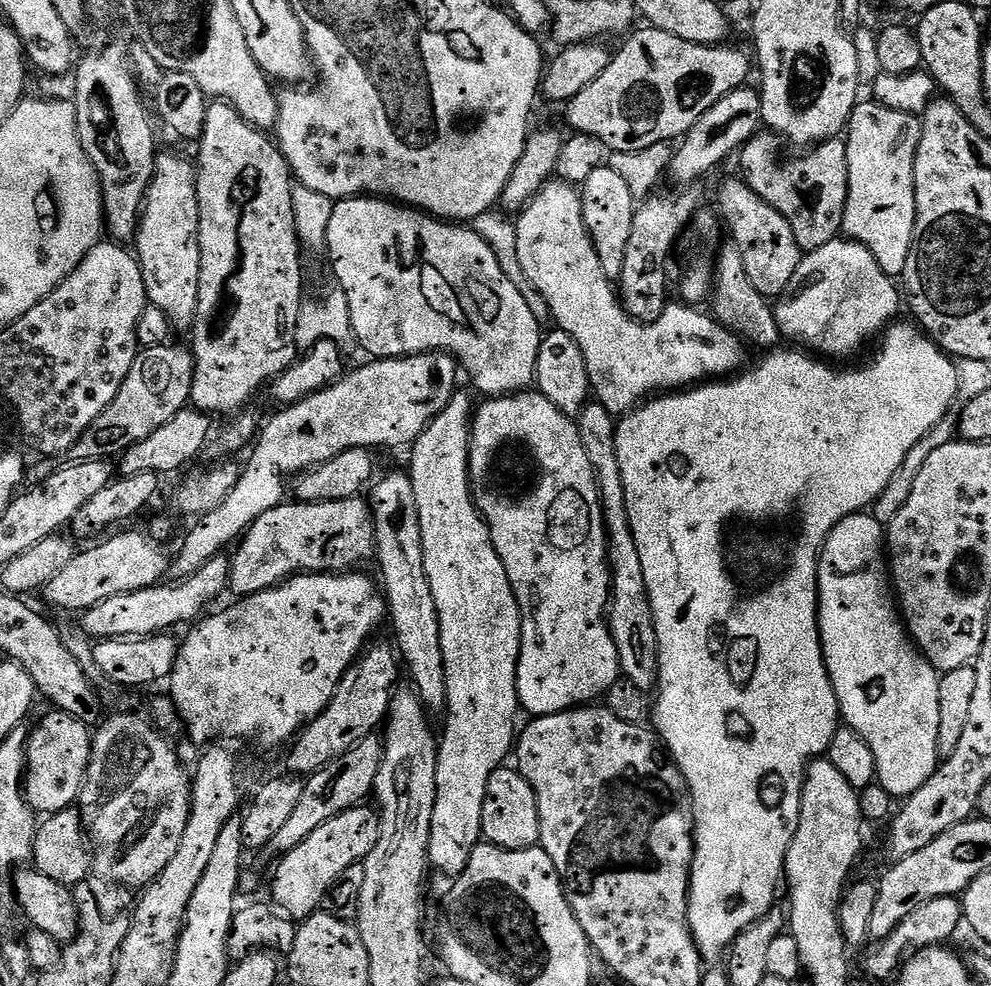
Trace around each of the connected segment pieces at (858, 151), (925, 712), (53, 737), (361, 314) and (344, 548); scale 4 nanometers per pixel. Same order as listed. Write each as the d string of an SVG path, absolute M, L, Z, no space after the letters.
M857 103L846 129L848 201L842 232L847 239L864 244L887 276L900 278L906 270L914 238L914 158L920 141L921 117L867 103Z
M857 514L842 518L834 530L826 538L824 547L820 550L820 565L818 566L818 590L820 591L820 641L824 651L824 661L830 682L834 686L834 694L838 698L841 721L852 728L862 738L866 738L866 746L870 746L876 763L876 778L878 783L888 791L893 798L907 798L914 795L936 773L942 757L938 750L938 686L941 673L933 668L924 653L916 647L908 634L907 627L902 619L898 601L890 579L890 565L886 559L886 528L879 524L871 514Z
M59 710L49 713L36 729L31 729L28 737L28 771L24 778L24 794L28 797L28 805L37 814L61 812L79 801L92 757L93 733L89 725Z
M358 196L333 203L330 214L330 226L326 230L326 253L332 259L332 272L336 275L335 283L344 289L350 302L350 322L355 343L361 344L372 358L395 360L397 356L413 356L423 352L447 352L456 357L459 367L468 371L472 384L488 398L511 396L514 392L523 392L533 387L536 378L536 359L542 339L542 322L534 318L530 306L526 306L526 298L510 282L510 278L502 270L494 250L484 240L483 235L471 226L460 222L445 222L435 216L417 209L407 207L387 198L369 198Z
M346 498L338 502L310 502L309 504L302 504L299 502L285 502L274 506L274 510L266 510L266 514L262 514L262 518L248 527L247 532L240 537L238 543L235 545L234 551L230 556L230 563L232 569L228 575L228 586L231 595L236 595L236 598L243 598L245 596L253 596L262 590L270 590L274 586L281 584L283 580L288 580L292 576L299 576L309 572L350 572L364 566L368 559L373 559L376 552L376 522L372 519L372 510L369 501L364 498Z

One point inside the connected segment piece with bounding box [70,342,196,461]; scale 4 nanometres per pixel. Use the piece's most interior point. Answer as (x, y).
(159, 385)

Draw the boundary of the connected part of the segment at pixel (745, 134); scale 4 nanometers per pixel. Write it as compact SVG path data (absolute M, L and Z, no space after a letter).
M750 86L736 88L726 94L706 113L702 114L698 122L691 127L686 136L679 143L673 153L669 166L669 177L678 183L678 186L690 184L704 177L710 170L722 163L731 152L732 155L742 148L745 141L755 133L760 126L761 100L757 89Z

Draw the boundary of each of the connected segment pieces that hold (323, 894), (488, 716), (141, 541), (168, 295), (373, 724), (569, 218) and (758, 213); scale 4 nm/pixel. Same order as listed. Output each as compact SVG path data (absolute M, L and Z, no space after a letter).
M357 806L330 818L310 838L298 842L279 857L276 877L272 880L272 896L277 909L283 910L297 922L303 922L325 903L334 882L357 862L363 862L380 841L380 814L375 807Z
M457 390L450 398L448 405L433 416L426 426L424 433L411 445L412 468L410 475L414 486L415 498L418 502L418 514L422 526L422 550L426 562L426 578L430 578L430 590L434 593L434 602L438 606L438 622L440 623L440 637L442 638L442 658L446 666L446 715L444 720L444 736L439 737L436 749L436 797L434 798L434 818L430 818L430 842L428 843L428 862L433 869L436 868L447 878L461 876L470 862L470 854L482 840L482 802L486 802L486 786L490 786L490 774L494 774L505 763L504 760L513 755L514 745L518 739L518 724L516 728L516 715L521 715L520 695L516 685L516 671L520 661L520 639L522 638L522 622L520 621L520 604L512 589L506 566L498 554L492 541L492 532L488 529L488 521L480 513L476 504L476 497L472 495L472 477L468 475L468 459L472 453L472 418L474 403L464 390Z
M128 530L117 531L85 547L88 548L85 552L84 549L77 551L76 557L42 589L42 596L56 608L83 614L88 609L106 602L106 598L130 594L143 588L153 588L161 583L170 572L170 552L164 549L167 547L147 531L124 531Z
M161 151L156 157L156 175L144 199L144 211L140 213L140 226L134 237L134 255L140 262L142 278L146 286L148 303L162 310L173 329L191 329L198 310L198 282L202 270L200 253L200 203L196 197L196 168L184 156L176 152Z
M369 643L360 659L340 679L338 690L323 714L305 724L294 743L287 749L287 771L293 777L313 776L330 762L342 758L342 754L354 750L387 721L388 707L392 705L392 697L397 691L396 683L400 680L400 672L402 676L402 664L398 659L397 649L391 643L376 643Z
M549 182L541 188L535 198L528 203L527 208L519 213L518 219L515 221L516 233L518 234L518 252L522 261L522 270L526 270L526 276L530 278L530 282L534 282L534 286L538 286L538 294L542 294L546 298L546 302L552 311L552 320L555 327L559 331L570 334L570 338L574 338L574 342L578 346L578 350L582 350L584 361L586 362L586 374L590 378L590 386L594 393L595 399L602 406L606 406L606 410L610 410L613 416L619 418L626 412L632 411L633 408L644 403L645 400L655 397L657 394L663 393L665 390L683 390L689 386L695 386L701 382L711 381L713 378L727 378L733 374L739 373L745 367L744 348L745 341L739 336L733 334L731 328L724 328L717 322L716 317L707 311L699 312L699 307L693 306L687 302L670 302L666 306L666 310L662 314L662 318L658 318L656 324L641 324L640 321L632 319L629 312L624 311L624 305L621 304L617 289L614 287L613 281L606 278L606 270L602 270L602 262L598 262L598 250L594 250L594 242L590 238L590 234L586 230L586 222L582 218L582 202L580 201L579 191L573 185L563 182Z
M740 178L728 180L721 186L718 212L732 231L731 243L742 254L742 266L754 290L769 298L779 298L786 286L790 286L790 278L794 278L794 270L798 270L802 259L790 222L786 222L770 202L762 202L762 198L758 198L758 194L754 194L754 190Z

